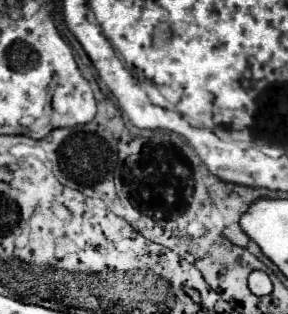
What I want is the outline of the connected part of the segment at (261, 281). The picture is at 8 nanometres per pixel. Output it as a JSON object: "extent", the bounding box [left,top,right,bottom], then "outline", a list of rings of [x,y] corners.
{"extent":[248,270,272,296],"outline":[[[254,270],[248,278],[248,286],[250,290],[256,294],[256,296],[266,296],[272,292],[272,282],[268,278],[266,272],[260,272],[260,270]]]}

